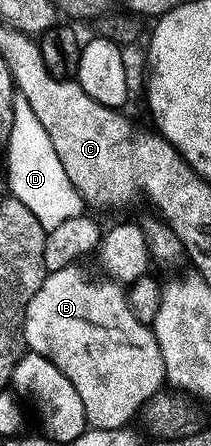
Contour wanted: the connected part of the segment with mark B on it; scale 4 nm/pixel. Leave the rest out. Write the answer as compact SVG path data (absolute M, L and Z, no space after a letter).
M79 266L57 270L56 272L48 272L47 277L41 282L41 286L37 290L37 294L33 294L33 298L29 302L29 306L25 310L25 322L23 323L23 339L26 347L30 351L43 355L51 360L55 366L77 390L78 395L82 399L82 405L85 406L85 414L87 415L88 425L92 428L125 428L132 423L131 419L140 415L141 409L145 401L153 398L155 392L160 391L164 387L165 377L163 375L163 359L161 358L161 350L159 343L155 337L154 331L148 325L142 324L134 317L133 310L127 301L127 292L124 285L106 278L98 278L99 280L87 280L85 273L79 269Z

